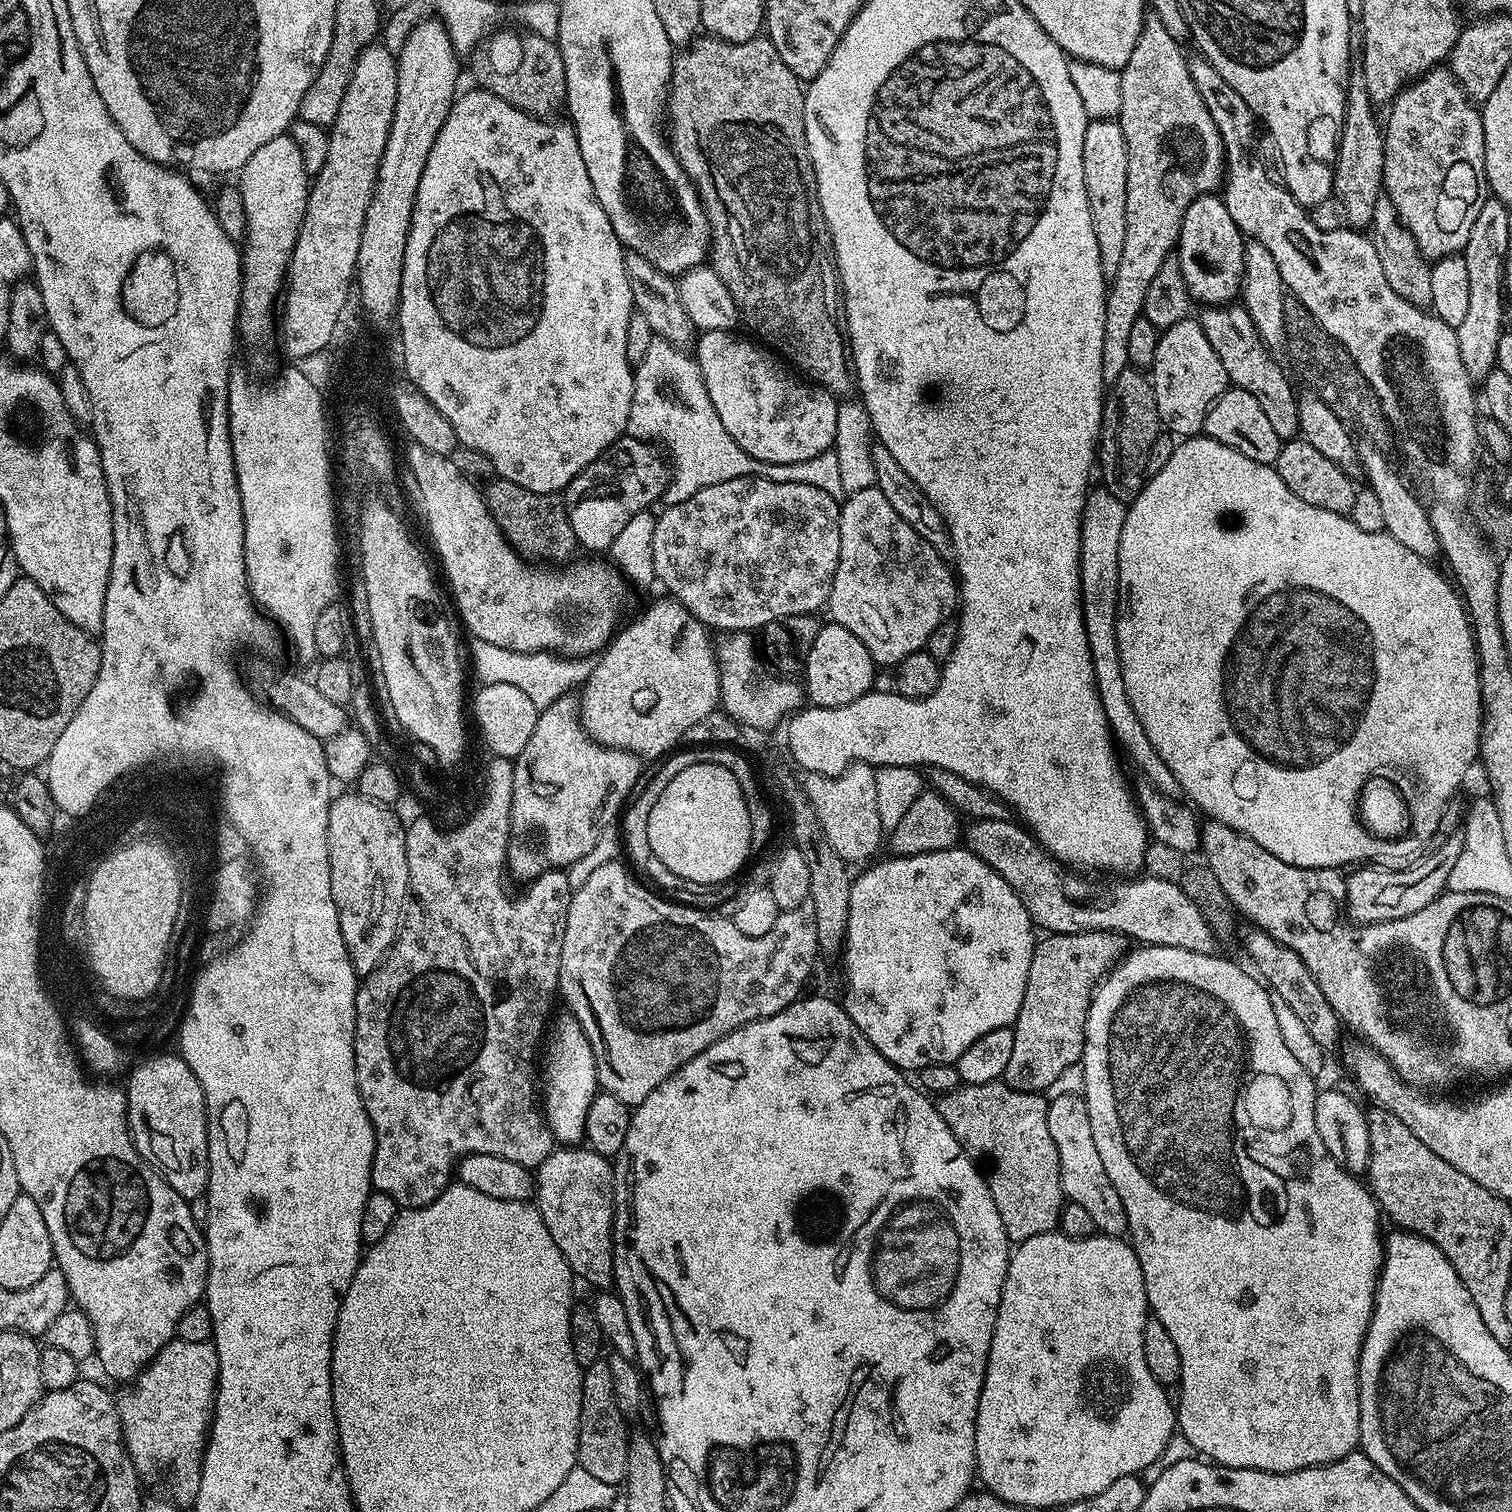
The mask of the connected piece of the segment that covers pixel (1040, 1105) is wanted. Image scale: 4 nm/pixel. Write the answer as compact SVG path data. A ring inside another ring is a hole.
M995 1080L985 1084L961 1083L954 1091L939 1097L935 1106L942 1114L942 1122L950 1126L954 1138L958 1138L964 1151L982 1169L994 1206L998 1206L998 1214L1002 1214L1002 1226L1009 1241L1019 1242L1053 1231L1059 1225L1066 1197L1060 1181L1058 1146L1054 1146L1054 1138L1050 1138L1048 1100L1041 1093L1014 1090L1010 1085Z

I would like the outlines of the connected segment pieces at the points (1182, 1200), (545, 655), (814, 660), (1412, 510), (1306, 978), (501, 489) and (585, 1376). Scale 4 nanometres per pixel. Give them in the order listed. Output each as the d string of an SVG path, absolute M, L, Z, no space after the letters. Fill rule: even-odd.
M1150 944L1150 945L1147 945L1147 946L1136 946L1136 947L1133 947L1133 949L1134 949L1134 950L1133 950L1133 952L1132 952L1132 949L1131 949L1131 951L1129 951L1129 952L1128 952L1128 953L1127 953L1127 955L1125 955L1125 956L1124 956L1124 957L1123 957L1123 959L1121 959L1121 960L1120 960L1120 961L1119 961L1119 963L1117 963L1117 965L1116 965L1116 967L1115 967L1115 968L1113 968L1113 969L1112 969L1112 971L1111 971L1111 972L1109 972L1109 973L1108 973L1108 975L1107 975L1107 976L1105 976L1105 977L1104 977L1104 979L1103 979L1103 980L1101 980L1101 981L1100 981L1100 983L1099 983L1099 984L1097 984L1097 986L1096 986L1096 990L1095 990L1095 992L1093 992L1093 993L1092 993L1092 1001L1091 1001L1091 1002L1090 1002L1090 1006L1089 1006L1089 1007L1088 1007L1088 1017L1087 1017L1087 1018L1086 1018L1086 1034L1085 1034L1085 1035L1084 1035L1084 1055L1083 1055L1083 1057L1082 1057L1082 1063L1083 1063L1083 1065L1084 1065L1084 1091L1083 1091L1083 1093L1082 1093L1082 1095L1083 1095L1083 1097L1084 1097L1084 1101L1085 1101L1085 1102L1086 1102L1086 1110L1087 1110L1087 1111L1088 1111L1088 1113L1089 1113L1089 1114L1090 1114L1090 1131L1092 1131L1092 1133L1094 1133L1094 1147L1095 1147L1095 1148L1097 1148L1097 1150L1098 1150L1098 1158L1102 1158L1102 1164L1103 1164L1103 1165L1104 1165L1104 1166L1106 1166L1106 1178L1110 1178L1110 1182L1114 1182L1114 1190L1118 1190L1118 1198L1122 1198L1122 1206L1123 1206L1123 1207L1124 1207L1124 1209L1125 1209L1125 1210L1126 1210L1126 1222L1127 1222L1127 1223L1128 1223L1128 1230L1127 1230L1127 1233L1126 1233L1126 1236L1127 1236L1127 1239L1128 1239L1128 1240L1129 1240L1129 1241L1130 1241L1130 1243L1131 1243L1131 1246L1132 1246L1132 1248L1133 1248L1133 1249L1134 1249L1134 1251L1136 1251L1136 1257L1137 1257L1137 1258L1138 1258L1138 1266L1142 1266L1142 1278L1143 1278L1143 1279L1144 1279L1144 1285L1145 1285L1145 1286L1146 1286L1146 1298L1147 1298L1147 1299L1148 1299L1148 1306L1149 1306L1149 1309L1150 1309L1150 1312L1151 1312L1151 1315L1152 1315L1152 1316L1153 1316L1153 1317L1154 1317L1154 1318L1155 1318L1155 1320L1157 1320L1157 1321L1158 1321L1158 1322L1162 1322L1162 1326L1166 1326L1166 1330L1167 1330L1167 1331L1168 1331L1168 1332L1169 1332L1169 1333L1170 1333L1170 1339L1172 1339L1172 1341L1173 1341L1173 1342L1174 1342L1174 1346L1175 1346L1175 1347L1176 1347L1176 1349L1177 1349L1177 1350L1178 1350L1178 1358L1182 1358L1182 1374L1181 1374L1181 1375L1180 1375L1180 1384L1181 1384L1181 1388L1182 1388L1182 1404L1181 1404L1181 1405L1179 1405L1179 1406L1177 1406L1177 1408L1175 1408L1175 1409L1176 1409L1176 1422L1177 1422L1177 1425L1178 1425L1178 1432L1179 1432L1179 1435L1181 1435L1181 1436L1184 1436L1184 1437L1185 1437L1185 1438L1186 1438L1186 1442L1190 1442L1190 1446L1191 1446L1191 1447L1192 1447L1192 1451L1193 1451L1193 1453L1196 1453L1196 1454L1199 1454L1199 1455L1200 1455L1200 1456L1201 1456L1201 1457L1204 1457L1204 1458L1207 1458L1207 1459L1208 1459L1208 1460L1209 1460L1209 1461L1211 1461L1211 1463L1214 1463L1214 1464L1223 1464L1223 1465L1224 1465L1224 1467L1226 1467L1226 1468L1253 1468L1253 1469L1254 1469L1254 1470L1262 1470L1262 1471L1263 1471L1263 1472L1297 1472L1297 1471L1298 1471L1298 1470L1302 1470L1302 1469L1303 1469L1303 1468L1318 1468L1318 1467L1320 1467L1320 1465L1321 1465L1321 1464L1333 1464L1333 1462L1334 1462L1334 1461L1335 1461L1335 1460L1343 1460L1343 1459L1344 1459L1344 1457L1346 1457L1346 1456L1349 1456L1349 1454L1351 1454L1351 1452L1354 1452L1354 1451L1357 1451L1357 1448L1358 1448L1358 1445L1359 1445L1359 1443L1360 1443L1360 1403L1359 1403L1359 1402L1358 1402L1358 1394L1359 1394L1359 1393L1360 1393L1360 1383L1359 1383L1359 1382L1358 1382L1358 1366L1359 1366L1359 1365L1360 1365L1360 1355L1361 1355L1361 1354L1362 1354L1362 1346L1363 1346L1363 1345L1364 1345L1364 1339L1365 1339L1365 1338L1366 1338L1366 1330L1367 1330L1367 1329L1368 1329L1368 1326L1369 1326L1369 1324L1370 1324L1370 1318L1371 1318L1371 1317L1372 1317L1372 1310L1373 1310L1373 1308L1374 1308L1374 1298L1375 1298L1375 1297L1376 1297L1376 1281L1377 1281L1377 1280L1379 1280L1379 1279L1380 1279L1380 1268L1381 1268L1381 1267L1382 1267L1382 1266L1383 1266L1383 1265L1384 1265L1384 1240L1383 1240L1383 1239L1382 1239L1382 1232L1381 1232L1381 1236L1380 1236L1380 1220L1381 1220L1381 1221L1382 1221L1382 1212L1381 1212L1381 1209L1380 1209L1380 1208L1379 1208L1379 1207L1378 1207L1378 1205L1377 1205L1377 1202L1376 1202L1376 1197L1375 1197L1375 1196L1373 1196L1373 1195L1372 1195L1372 1193L1371 1193L1371 1191L1369 1191L1369 1189L1368 1189L1368 1188L1367 1188L1367 1187L1365 1187L1365 1185L1364 1185L1364 1184L1363 1184L1363 1183L1361 1183L1361 1184L1362 1184L1362 1185L1360 1185L1360 1184L1359 1184L1359 1182L1358 1182L1358 1181L1356 1181L1356 1180L1359 1180L1359 1179L1357 1179L1357 1177L1356 1177L1356 1176L1355 1176L1355 1175L1353 1175L1353 1173L1350 1173L1350 1172L1348 1172L1348 1171L1347 1171L1347 1170L1345 1170L1345 1168L1344 1168L1344 1167L1343 1167L1343 1166L1341 1166L1341 1165L1340 1165L1340 1163L1338 1163L1338 1162L1337 1162L1337 1160L1335 1160L1335 1159L1334 1159L1334 1157L1332 1157L1332 1155L1331 1155L1331 1154L1330 1154L1330 1150L1326 1150L1326 1142L1322 1142L1322 1138L1321 1138L1321 1136L1319 1136L1319 1135L1318 1135L1318 1126L1314 1126L1314 1106L1315 1106L1315 1105L1316 1105L1316 1093L1317 1093L1317 1091L1318 1091L1318 1085L1316 1085L1316 1084L1315 1084L1315 1082L1314 1082L1314 1081L1312 1081L1312 1080L1315 1080L1315 1079L1314 1079L1314 1076L1313 1076L1313 1073L1310 1073L1310 1072L1307 1072L1307 1070L1306 1070L1306 1069L1304 1069L1304 1067L1303 1067L1303 1066L1302 1066L1302 1062L1298 1062L1298 1058L1294 1058L1294 1054L1290 1054L1290 1046L1286 1046L1286 1042L1282 1042L1282 1030L1281 1030L1281 1029L1280 1029L1280 1027L1279 1027L1279 1026L1278 1026L1278 1018L1277 1018L1277 1017L1276 1017L1276 1015L1275 1015L1275 1014L1274 1014L1274 1006L1273 1006L1273 1005L1272 1005L1272 996L1271 996L1271 995L1270 995L1270 992L1269 992L1269 989L1268 989L1268 988L1267 988L1267 987L1265 987L1265 985L1264 985L1264 984L1263 984L1263 983L1261 983L1261 981L1260 981L1260 980L1259 980L1259 979L1257 979L1257 977L1256 977L1256 976L1255 976L1255 975L1253 975L1253 973L1252 973L1252 972L1251 972L1251 971L1249 971L1249 969L1248 969L1248 968L1247 968L1247 967L1245 967L1245 968L1246 968L1246 969L1244 969L1244 968L1239 968L1239 966L1238 966L1238 965L1236 965L1236 964L1235 964L1235 962L1234 962L1234 961L1232 961L1232 960L1223 960L1223 958L1222 958L1222 957L1220 957L1220 954L1198 954L1198 953L1197 953L1197 952L1191 952L1191 951L1190 951L1190 950L1186 950L1186 949L1185 949L1185 948L1171 948L1171 947L1170 947L1170 946L1158 946L1158 945L1157 945L1157 944Z
M473 637L470 642L474 672L481 685L505 683L510 686L518 686L520 690L525 691L530 702L533 702L540 711L543 711L546 706L552 705L559 697L567 695L574 684L576 684L575 686L583 685L597 665L595 655L569 658L549 652L510 651L505 647L494 646L490 642L484 642L476 637Z
M821 623L818 638L814 638L814 646L810 646L802 661L802 687L815 707L837 708L862 698L873 691L877 675L876 660L856 635L850 634L850 630L841 624Z
M1360 442L1356 445L1356 455L1359 467L1364 467L1367 487L1374 490L1374 495L1381 499L1382 511L1386 517L1384 531L1393 536L1406 550L1414 550L1414 554L1425 558L1436 558L1441 555L1440 543L1434 534L1434 526L1428 517L1425 501L1415 496L1410 489L1404 485L1402 477L1396 473L1396 468L1384 457L1385 449L1371 442Z
M1248 926L1245 929L1244 952L1252 959L1251 967L1259 973L1263 983L1274 995L1282 998L1282 1002L1286 1002L1290 1010L1294 1010L1294 1015L1306 1025L1306 1031L1313 1036L1314 1042L1318 1042L1318 1046L1326 1050L1332 1050L1332 1047L1340 1040L1342 1025L1338 1014L1334 1014L1334 1006L1326 1002L1326 994L1322 994L1314 974L1306 970L1306 962L1302 962L1302 958L1298 958L1298 954L1294 954L1290 946L1282 946L1282 942L1270 938L1266 930L1255 926Z
M496 478L493 481L489 488L483 489L484 501L515 552L529 562L568 562L577 555L576 535L559 495L526 490L526 486L518 486L509 480Z
M607 1359L594 1361L582 1372L582 1410L580 1411L580 1433L576 1463L587 1470L593 1478L607 1484L623 1485L628 1477L628 1432L629 1421L621 1412L614 1398L614 1378L610 1374Z

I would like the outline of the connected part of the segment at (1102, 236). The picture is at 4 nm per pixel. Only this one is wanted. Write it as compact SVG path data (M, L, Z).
M1119 119L1089 120L1082 138L1082 174L1086 182L1086 198L1090 202L1090 222L1094 226L1094 238L1098 238L1098 254L1102 258L1105 281L1111 282L1118 274L1118 262L1122 262L1122 250L1126 246L1126 138L1122 134Z

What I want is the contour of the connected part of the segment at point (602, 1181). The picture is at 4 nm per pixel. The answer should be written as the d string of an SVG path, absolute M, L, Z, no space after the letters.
M560 1146L535 1169L534 1203L550 1230L550 1238L572 1268L573 1277L585 1280L592 1290L613 1287L612 1219L616 1217L616 1181L609 1157L587 1146Z

